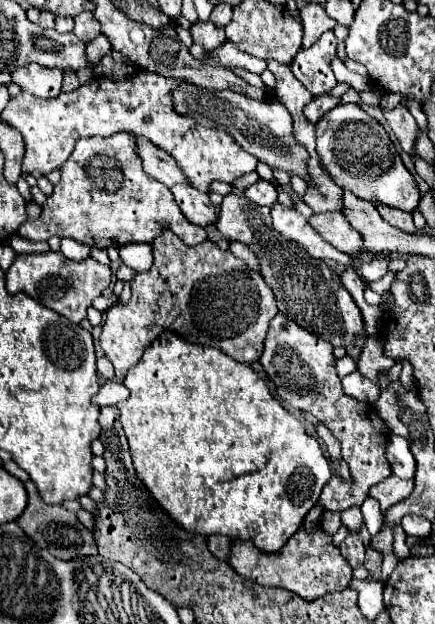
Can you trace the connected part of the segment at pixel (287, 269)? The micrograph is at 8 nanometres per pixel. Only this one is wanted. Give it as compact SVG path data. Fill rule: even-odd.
M230 192L224 196L216 226L226 240L242 242L258 256L260 274L272 288L282 314L288 314L288 318L292 318L298 326L328 340L332 346L354 346L354 360L358 360L360 348L366 340L358 306L344 288L340 276L324 260L304 254L296 242L288 242L288 238L280 238L280 234L276 234L268 206L254 206L244 196Z

